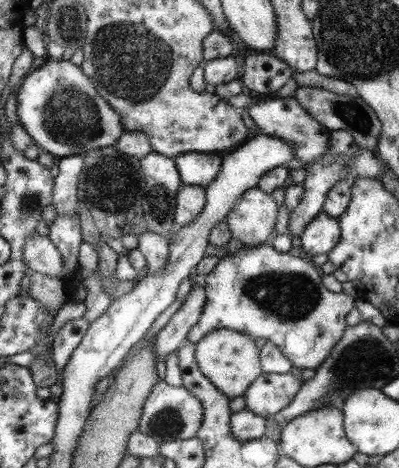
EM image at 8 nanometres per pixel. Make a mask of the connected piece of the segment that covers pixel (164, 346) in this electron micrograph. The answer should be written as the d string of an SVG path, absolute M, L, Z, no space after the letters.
M200 282L197 287L188 291L184 303L153 337L156 362L157 358L166 357L168 353L184 344L188 331L198 322L205 302L206 291Z

